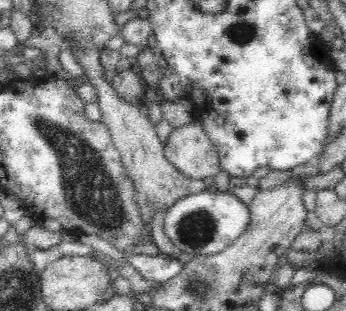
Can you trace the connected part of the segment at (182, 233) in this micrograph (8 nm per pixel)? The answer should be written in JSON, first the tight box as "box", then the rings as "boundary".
{"box":[164,189,250,255],"boundary":[[[205,189],[181,197],[164,215],[164,232],[168,239],[184,253],[214,255],[226,249],[238,239],[250,223],[249,205],[243,204],[232,192]]]}

